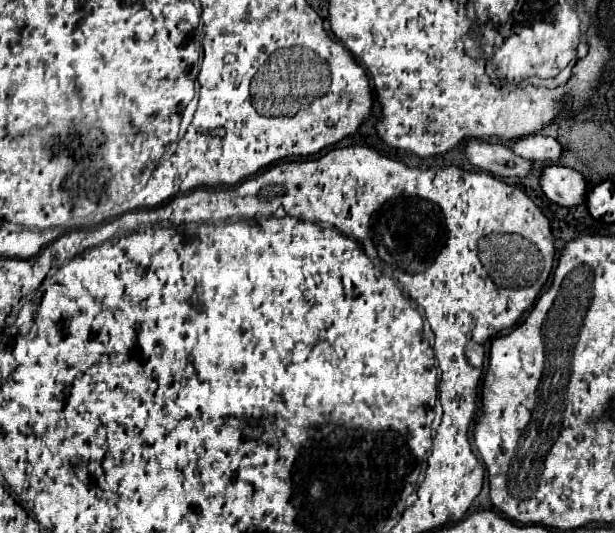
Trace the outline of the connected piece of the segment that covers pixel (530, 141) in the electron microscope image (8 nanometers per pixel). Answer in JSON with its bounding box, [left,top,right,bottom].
[510,135,562,161]

